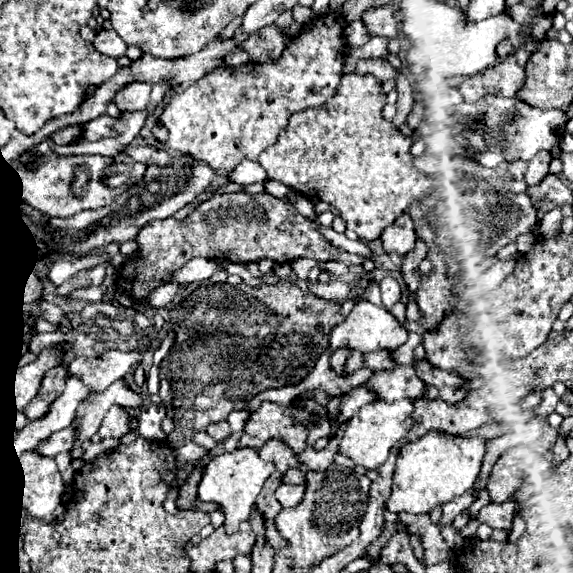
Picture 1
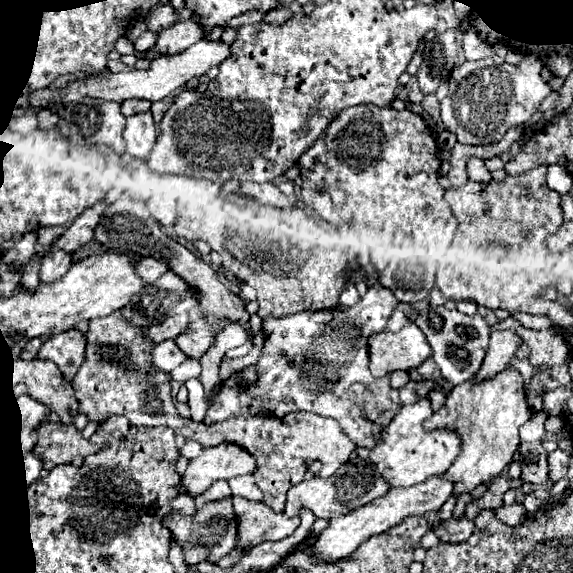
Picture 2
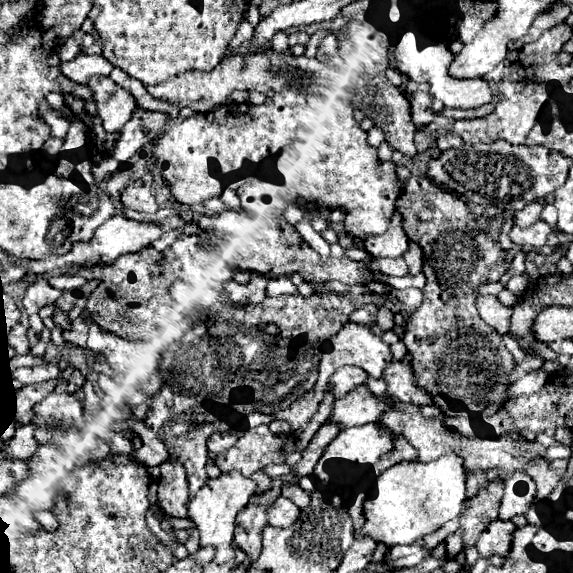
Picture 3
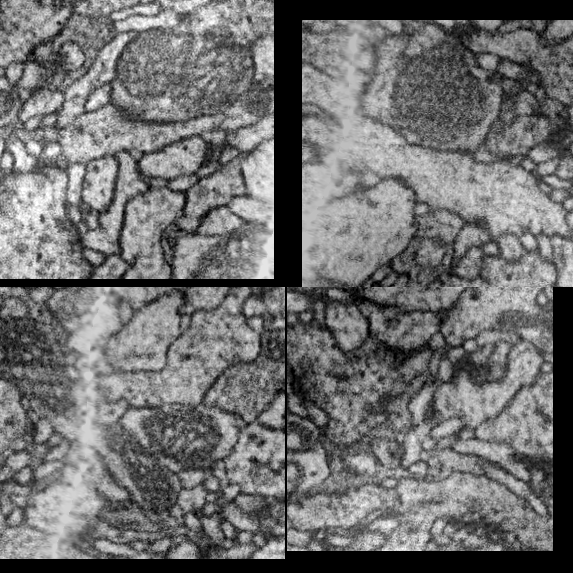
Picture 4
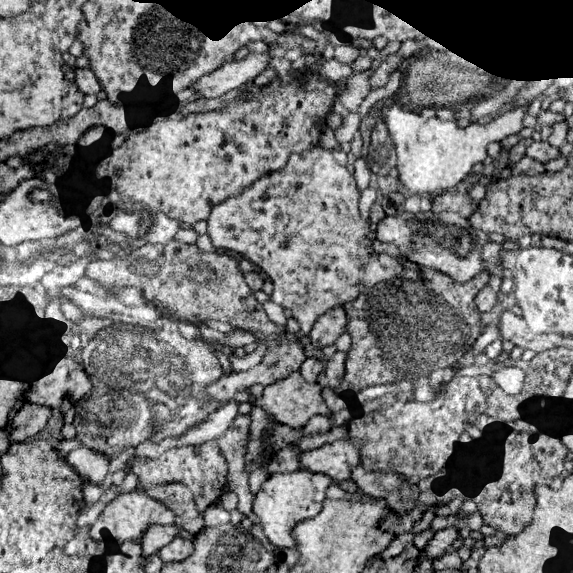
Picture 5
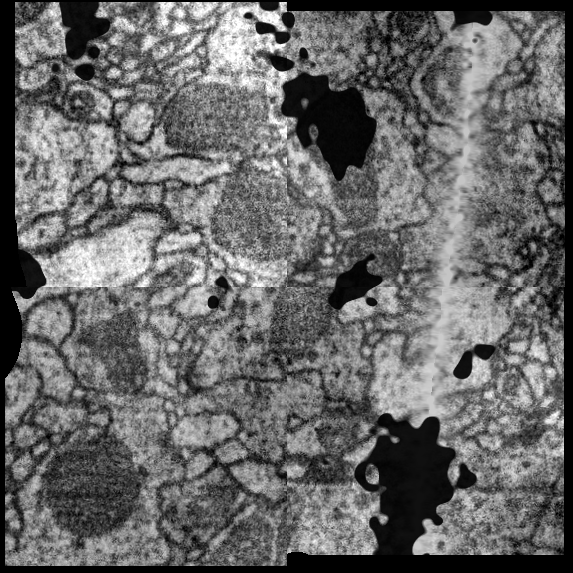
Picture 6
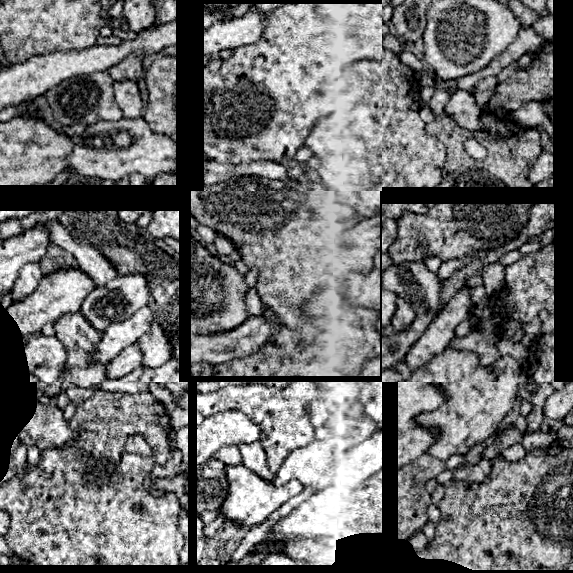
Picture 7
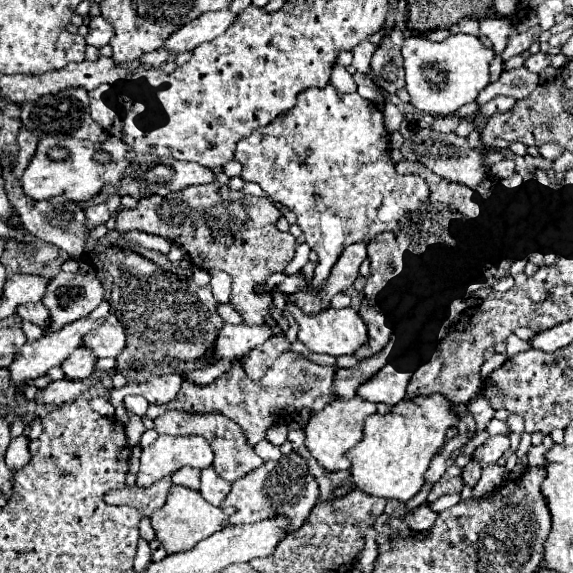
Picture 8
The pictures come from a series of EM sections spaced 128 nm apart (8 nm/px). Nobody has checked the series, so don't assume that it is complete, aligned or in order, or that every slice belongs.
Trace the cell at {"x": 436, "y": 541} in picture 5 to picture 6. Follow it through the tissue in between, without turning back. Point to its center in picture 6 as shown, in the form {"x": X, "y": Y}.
{"x": 534, "y": 371}

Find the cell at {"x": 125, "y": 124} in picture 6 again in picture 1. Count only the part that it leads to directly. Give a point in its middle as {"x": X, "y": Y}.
{"x": 135, "y": 97}

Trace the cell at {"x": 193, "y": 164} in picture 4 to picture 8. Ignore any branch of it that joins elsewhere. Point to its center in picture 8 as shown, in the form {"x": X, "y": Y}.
{"x": 293, "y": 384}

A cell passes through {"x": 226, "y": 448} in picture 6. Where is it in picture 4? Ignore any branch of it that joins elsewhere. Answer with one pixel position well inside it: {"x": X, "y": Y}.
{"x": 220, "y": 222}

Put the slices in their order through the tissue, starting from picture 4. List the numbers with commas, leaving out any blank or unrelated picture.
4, 3, 1, 5, 8, 7, 2, 6

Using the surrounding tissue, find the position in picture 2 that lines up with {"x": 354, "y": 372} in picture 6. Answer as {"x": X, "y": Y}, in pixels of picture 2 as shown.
{"x": 384, "y": 421}

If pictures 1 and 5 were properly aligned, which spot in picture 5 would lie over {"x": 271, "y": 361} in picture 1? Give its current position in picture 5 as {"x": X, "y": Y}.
{"x": 182, "y": 419}

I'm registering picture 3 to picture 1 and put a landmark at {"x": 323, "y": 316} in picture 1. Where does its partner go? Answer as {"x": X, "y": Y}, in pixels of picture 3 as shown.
{"x": 316, "y": 331}

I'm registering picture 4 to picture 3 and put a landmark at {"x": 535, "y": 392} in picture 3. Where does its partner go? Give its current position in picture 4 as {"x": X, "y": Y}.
{"x": 503, "y": 114}

